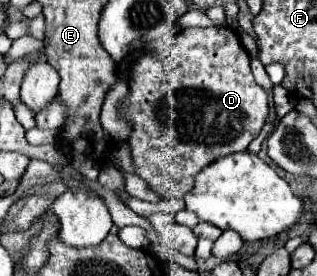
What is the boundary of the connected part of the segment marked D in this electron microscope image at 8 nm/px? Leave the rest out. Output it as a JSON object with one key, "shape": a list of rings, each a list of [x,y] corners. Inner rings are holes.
{"shape":[[[192,27],[192,29],[184,29],[180,33],[163,36],[161,39],[149,43],[142,57],[136,59],[136,63],[132,65],[128,95],[120,103],[120,117],[132,125],[132,133],[128,137],[128,147],[130,147],[130,155],[132,155],[134,173],[138,177],[142,177],[148,183],[148,187],[164,199],[172,199],[172,197],[182,199],[184,193],[190,189],[190,183],[194,183],[194,175],[202,167],[206,167],[206,163],[212,163],[214,159],[228,155],[228,153],[234,153],[234,151],[244,151],[250,145],[250,141],[254,137],[258,137],[258,133],[262,131],[268,113],[270,113],[268,93],[254,81],[248,51],[242,47],[240,37],[232,27]]]}

